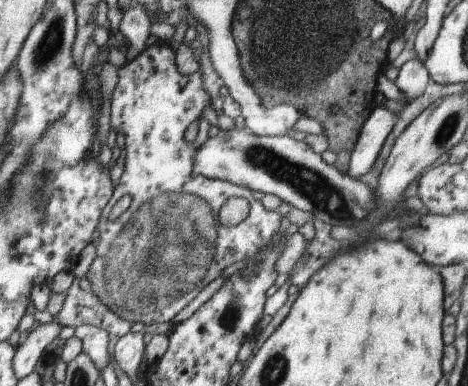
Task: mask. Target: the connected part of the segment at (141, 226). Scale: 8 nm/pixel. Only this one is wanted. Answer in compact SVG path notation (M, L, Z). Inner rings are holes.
M160 41L147 46L139 55L129 57L129 60L119 68L118 83L116 84L110 102L110 120L111 126L119 130L120 142L126 150L125 168L120 178L120 183L116 189L113 190L111 206L108 210L102 211L100 222L97 226L97 255L86 277L90 280L92 292L98 296L98 300L100 300L104 306L108 306L112 312L116 312L118 316L122 316L124 320L130 320L133 324L141 322L144 326L148 326L153 323L164 323L176 319L179 312L197 294L200 294L200 291L209 282L221 276L220 272L222 272L222 270L237 262L244 262L247 258L256 258L256 254L258 254L264 246L270 246L270 244L273 243L273 238L279 231L282 216L277 210L266 210L261 202L254 198L251 189L227 181L221 181L220 179L209 179L207 176L194 174L193 160L195 159L198 149L209 139L208 129L211 126L203 117L203 112L206 110L206 107L211 106L212 102L213 98L203 85L203 74L200 68L188 76L183 75L178 70L177 64L175 63L175 51L170 47L168 42ZM194 122L198 122L199 131L195 142L190 144L186 141L186 138L184 138L184 134L186 134L186 129L190 128L190 124L194 124ZM232 196L242 196L242 198L248 200L249 217L237 226L228 227L219 222L218 211L222 204L224 204L226 200L232 198Z

